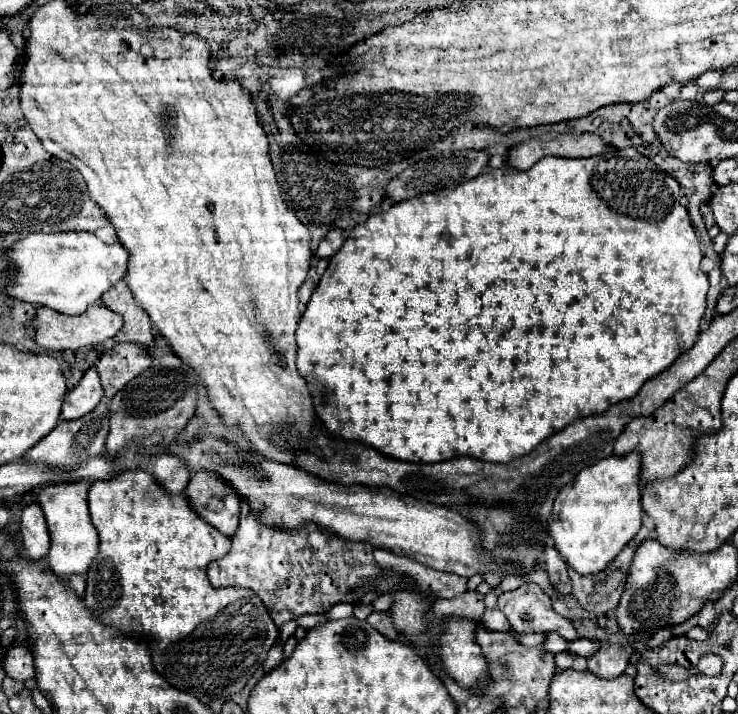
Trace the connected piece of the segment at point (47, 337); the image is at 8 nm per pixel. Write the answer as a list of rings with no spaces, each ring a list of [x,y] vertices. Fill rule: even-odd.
[[[90,305],[86,309],[86,313],[78,315],[78,317],[66,317],[60,313],[54,313],[46,307],[38,307],[36,309],[36,343],[42,349],[50,349],[50,351],[78,351],[80,347],[94,347],[94,345],[104,345],[108,339],[112,339],[116,335],[116,331],[122,327],[122,317],[118,313],[114,313],[112,309],[108,309],[106,305]]]

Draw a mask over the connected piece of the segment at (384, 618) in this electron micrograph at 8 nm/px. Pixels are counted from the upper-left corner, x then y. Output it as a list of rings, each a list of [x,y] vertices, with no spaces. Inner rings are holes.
[[[372,613],[366,621],[368,621],[374,629],[378,629],[384,637],[388,637],[388,639],[398,639],[398,629],[394,629],[394,623],[392,623],[392,619],[388,617],[388,613]]]

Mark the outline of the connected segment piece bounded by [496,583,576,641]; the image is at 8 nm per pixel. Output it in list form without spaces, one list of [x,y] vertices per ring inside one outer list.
[[[526,583],[516,591],[502,593],[496,607],[506,615],[518,633],[556,631],[566,637],[566,641],[576,639],[576,629],[572,623],[552,609],[550,597],[534,583]]]

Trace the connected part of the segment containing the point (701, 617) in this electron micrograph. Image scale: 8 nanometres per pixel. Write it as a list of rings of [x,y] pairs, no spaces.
[[[706,603],[706,605],[702,607],[702,611],[698,613],[698,625],[700,625],[702,629],[708,629],[708,627],[714,623],[714,619],[716,619],[714,603]]]

